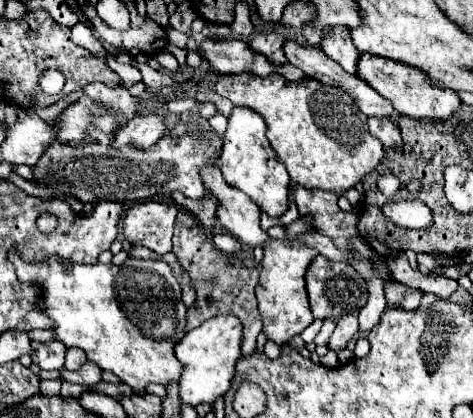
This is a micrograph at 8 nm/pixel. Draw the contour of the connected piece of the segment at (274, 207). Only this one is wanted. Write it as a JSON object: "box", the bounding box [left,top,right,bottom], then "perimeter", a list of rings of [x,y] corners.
{"box":[219,108,291,218],"perimeter":[[[233,108],[227,132],[223,136],[223,150],[219,162],[221,162],[223,178],[229,186],[245,192],[259,206],[261,212],[265,212],[271,218],[277,218],[287,210],[291,178],[285,166],[275,160],[275,152],[267,142],[265,130],[267,126],[263,118],[257,116],[257,112],[249,108]]]}

